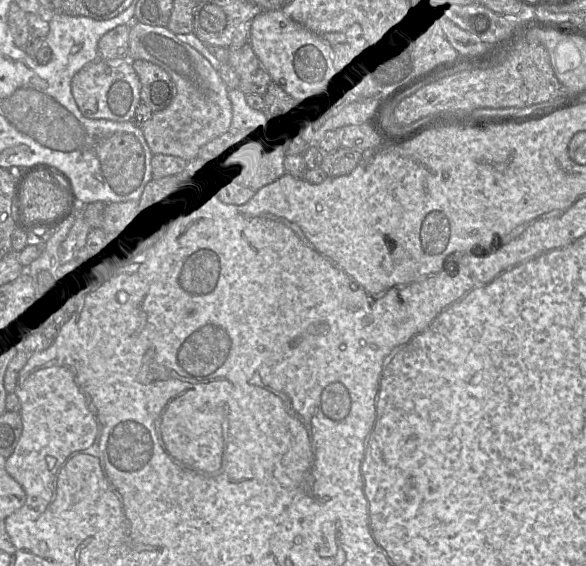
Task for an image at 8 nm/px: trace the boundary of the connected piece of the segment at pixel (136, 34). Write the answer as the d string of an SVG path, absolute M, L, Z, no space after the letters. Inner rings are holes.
M130 24L129 59L145 60L159 66L169 74L176 87L171 104L160 112L154 112L143 128L153 155L194 161L200 157L202 146L231 130L233 113L229 89L219 72L196 49L180 41L167 26Z

